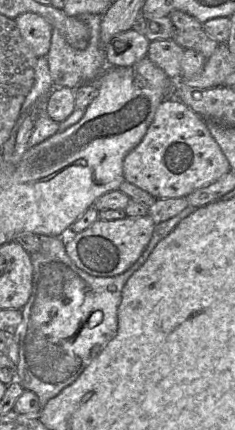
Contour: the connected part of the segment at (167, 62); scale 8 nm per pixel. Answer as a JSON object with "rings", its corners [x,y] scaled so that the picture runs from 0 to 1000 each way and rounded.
{"rings":[[[655,93],[634,100],[626,133],[685,158],[723,184],[770,184],[770,135],[783,112],[715,93]]]}

